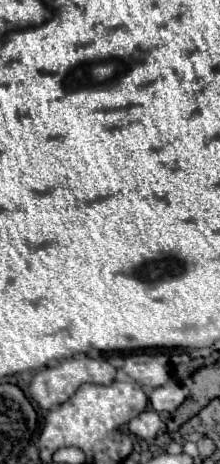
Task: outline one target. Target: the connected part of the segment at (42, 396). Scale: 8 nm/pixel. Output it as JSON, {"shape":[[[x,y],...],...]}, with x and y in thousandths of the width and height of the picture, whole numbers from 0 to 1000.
{"shape":[[[336,769],[336,774],[300,774],[282,778],[264,791],[209,791],[191,800],[173,800],[136,830],[127,830],[127,847],[136,856],[173,869],[173,877],[191,881],[227,881],[245,873],[291,869],[300,860],[318,860],[336,851],[336,843],[373,830],[373,825],[455,825],[455,830],[500,830],[527,813],[527,795],[473,778],[473,774],[409,774],[409,769]]]}

